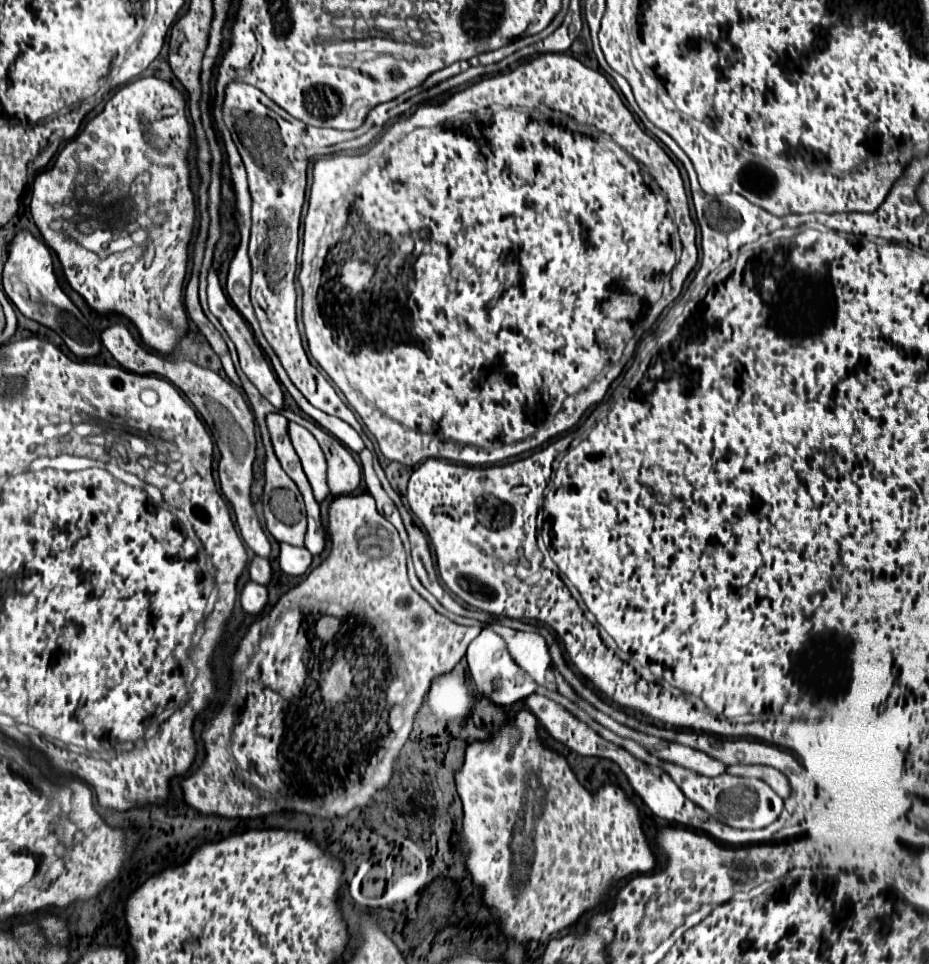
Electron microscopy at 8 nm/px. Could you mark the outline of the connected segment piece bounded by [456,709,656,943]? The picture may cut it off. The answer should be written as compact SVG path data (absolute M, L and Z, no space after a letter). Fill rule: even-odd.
M526 709L520 711L516 715L516 719L510 725L502 727L490 741L484 741L484 743L474 741L472 745L468 745L464 765L456 773L456 787L458 787L458 793L460 793L462 805L464 805L464 829L462 829L460 847L466 851L466 867L472 873L474 883L484 889L484 903L490 905L494 915L500 919L502 931L506 935L514 937L518 943L528 941L528 939L538 939L538 941L550 939L552 935L556 935L564 927L576 923L580 915L602 906L608 899L609 889L613 885L618 885L624 877L628 877L632 873L648 873L656 867L656 859L654 859L652 849L646 841L646 835L640 827L638 809L632 801L628 801L624 791L620 787L606 785L606 787L600 787L596 793L588 793L578 783L578 779L572 773L572 769L568 767L566 759L562 755L556 755L550 749L542 747L542 743L538 741L538 735L536 735L536 727L538 727L536 717L532 713L528 713Z

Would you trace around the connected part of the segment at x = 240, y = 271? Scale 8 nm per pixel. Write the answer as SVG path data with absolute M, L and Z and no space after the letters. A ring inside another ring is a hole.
M238 247L230 263L226 293L244 319L256 319L254 309L250 305L248 291L250 291L250 261L248 261L246 247Z

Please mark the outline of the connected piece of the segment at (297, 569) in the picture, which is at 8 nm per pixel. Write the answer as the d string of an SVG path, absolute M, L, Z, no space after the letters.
M280 543L278 565L288 575L304 575L312 563L312 555L306 547L292 547L288 543Z

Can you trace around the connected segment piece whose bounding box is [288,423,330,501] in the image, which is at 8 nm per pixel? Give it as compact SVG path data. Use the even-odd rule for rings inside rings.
M288 423L288 435L294 451L302 461L304 473L312 485L314 499L322 501L326 495L330 495L330 489L326 485L326 459L318 441L308 429L300 427L298 423Z

